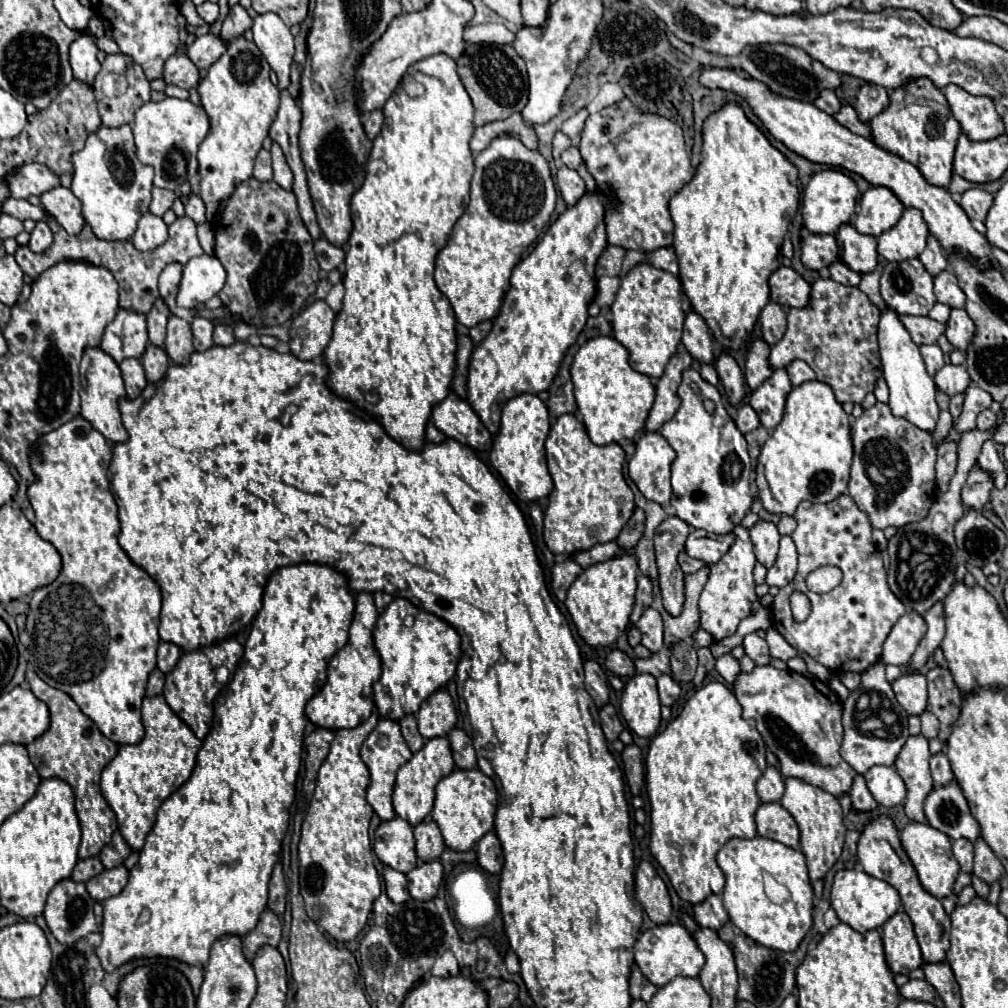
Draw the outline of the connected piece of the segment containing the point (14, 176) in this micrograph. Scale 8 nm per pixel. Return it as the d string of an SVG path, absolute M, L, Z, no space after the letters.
M23 164L15 172L5 174L1 182L7 184L11 198L29 198L31 194L39 196L41 192L59 186L57 176L53 176L43 164Z

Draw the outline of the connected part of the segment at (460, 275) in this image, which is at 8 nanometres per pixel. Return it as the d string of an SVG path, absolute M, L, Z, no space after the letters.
M513 136L495 138L485 150L475 156L475 174L471 180L471 200L463 216L455 222L447 244L437 252L435 282L437 288L449 298L459 324L471 328L481 320L493 318L503 304L503 296L509 290L509 278L525 248L533 244L547 226L555 210L555 184L547 166L547 160L537 152L521 144Z

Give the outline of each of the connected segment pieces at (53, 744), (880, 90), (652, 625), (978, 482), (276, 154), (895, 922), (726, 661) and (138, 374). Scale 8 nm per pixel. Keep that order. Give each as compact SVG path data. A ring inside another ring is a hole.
M31 666L27 668L27 682L29 682L31 692L39 700L43 700L49 706L49 712L51 712L49 730L41 738L37 738L35 742L31 742L27 746L31 762L37 768L41 778L57 776L57 778L71 784L71 788L75 790L75 798L77 798L75 806L77 806L77 816L79 816L81 830L83 830L83 838L81 838L81 846L79 846L79 858L97 856L101 852L101 848L105 844L109 844L113 832L117 830L115 812L111 810L111 806L103 798L101 786L99 786L103 768L117 754L117 744L111 742L109 738L105 738L99 732L99 728L95 726L95 722L89 716L85 716L79 710L79 706L65 692L47 686L35 674L35 670Z
M877 84L861 86L857 94L857 102L855 102L855 110L861 116L861 120L869 122L873 116L881 114L887 106L889 106L889 96L883 86L877 86Z
M647 608L641 618L635 622L635 626L641 630L641 644L649 648L651 653L658 652L664 643L664 626L661 616L657 610Z
M975 466L969 476L967 484L961 490L961 502L969 510L981 510L989 502L989 492L993 488L993 480L987 470L981 466Z
M275 142L271 146L271 156L273 156L273 172L275 172L275 178L273 180L279 186L283 186L285 190L291 190L291 186L293 186L293 172L287 166L287 160L285 160L285 156L281 152L281 146L275 144Z
M903 910L895 912L883 924L883 946L887 964L893 970L893 974L909 974L911 970L923 964L921 948L913 932L911 918Z
M721 656L721 658L717 660L715 668L717 668L717 672L719 672L729 684L733 684L733 680L737 678L737 672L741 670L741 668L739 668L739 660L733 658L733 656Z
M125 358L121 364L121 374L125 380L125 390L127 390L127 398L135 398L139 396L139 392L147 386L145 380L145 370L139 358Z

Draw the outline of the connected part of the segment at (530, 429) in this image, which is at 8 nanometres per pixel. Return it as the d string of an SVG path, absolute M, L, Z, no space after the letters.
M521 394L509 400L501 412L501 428L493 440L489 454L491 466L501 474L509 490L523 502L533 502L549 496L553 480L545 460L545 438L549 434L549 412L535 394Z

